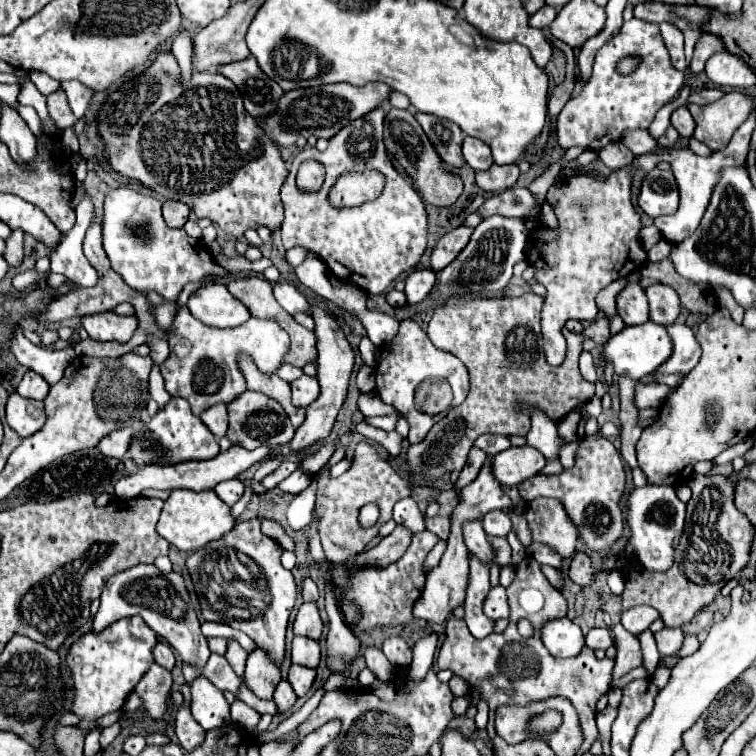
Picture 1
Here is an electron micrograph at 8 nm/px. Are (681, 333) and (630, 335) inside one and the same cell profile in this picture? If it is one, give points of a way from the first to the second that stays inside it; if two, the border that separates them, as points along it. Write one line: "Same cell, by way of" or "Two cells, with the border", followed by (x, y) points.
Two cells, with the border (656, 372), (671, 357), (673, 351), (673, 343), (670, 334), (667, 332), (666, 327)

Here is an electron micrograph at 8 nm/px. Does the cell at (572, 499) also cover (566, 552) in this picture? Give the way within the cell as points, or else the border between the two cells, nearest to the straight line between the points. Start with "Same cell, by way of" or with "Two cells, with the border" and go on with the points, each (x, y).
Two cells, with the border (527, 503), (532, 502), (535, 498), (556, 498), (560, 500), (565, 507), (568, 517), (571, 517), (575, 526), (579, 529), (580, 544)

